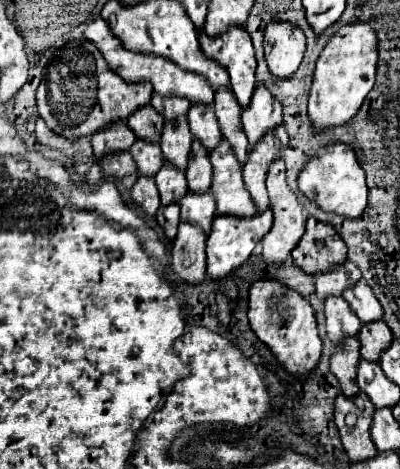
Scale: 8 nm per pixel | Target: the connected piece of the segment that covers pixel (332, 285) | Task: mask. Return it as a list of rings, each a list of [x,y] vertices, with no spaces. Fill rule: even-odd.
[[[346,261],[342,265],[336,265],[330,271],[322,273],[316,279],[316,295],[320,301],[324,301],[326,297],[332,297],[332,295],[340,297],[348,285],[354,285],[360,279],[362,279],[360,269],[352,261]]]

